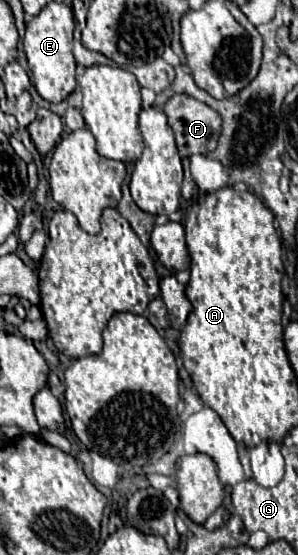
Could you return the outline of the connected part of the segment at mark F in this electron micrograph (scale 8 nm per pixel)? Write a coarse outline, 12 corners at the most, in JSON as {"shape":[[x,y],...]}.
{"shape":[[187,94],[163,110],[183,158],[217,148],[223,118]]}

